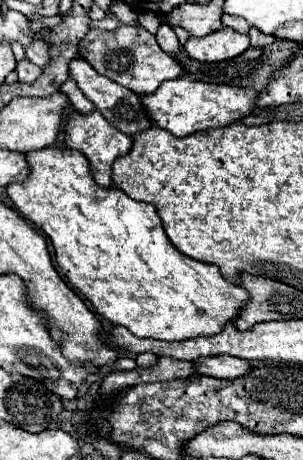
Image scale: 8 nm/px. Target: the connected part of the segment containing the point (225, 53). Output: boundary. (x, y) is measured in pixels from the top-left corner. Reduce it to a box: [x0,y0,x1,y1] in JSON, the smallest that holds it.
[184,27,250,63]

